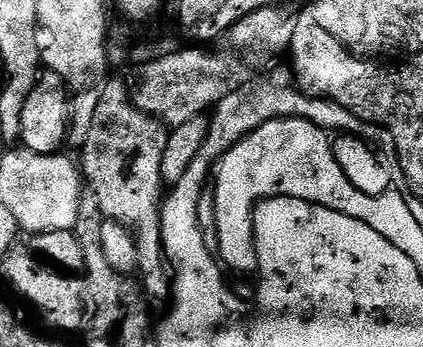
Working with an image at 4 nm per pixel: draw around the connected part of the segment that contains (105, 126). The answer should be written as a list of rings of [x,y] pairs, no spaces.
[[[112,79],[105,84],[107,87],[103,89],[102,96],[99,97],[98,104],[94,107],[94,115],[89,116],[90,128],[86,131],[86,140],[80,144],[80,151],[82,151],[80,174],[85,186],[96,197],[103,217],[109,222],[124,225],[133,232],[138,258],[137,274],[142,275],[140,283],[147,296],[151,300],[162,299],[165,295],[167,298],[172,291],[172,271],[168,266],[162,240],[161,205],[164,198],[162,162],[164,161],[164,149],[168,145],[168,128],[159,119],[145,115],[142,110],[134,106],[127,84],[125,87],[120,80]]]

